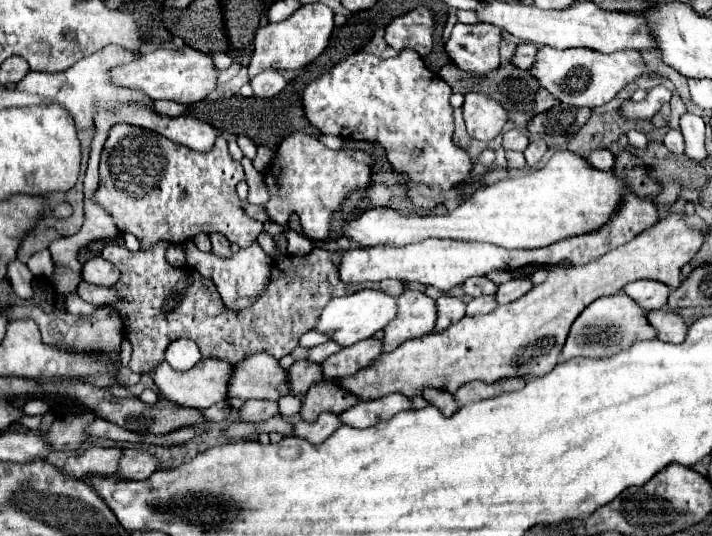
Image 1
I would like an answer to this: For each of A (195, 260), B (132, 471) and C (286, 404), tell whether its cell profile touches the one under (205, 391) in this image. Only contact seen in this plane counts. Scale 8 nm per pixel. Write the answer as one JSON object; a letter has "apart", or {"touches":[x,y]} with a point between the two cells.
{"A":"apart","B":"apart","C":"apart"}

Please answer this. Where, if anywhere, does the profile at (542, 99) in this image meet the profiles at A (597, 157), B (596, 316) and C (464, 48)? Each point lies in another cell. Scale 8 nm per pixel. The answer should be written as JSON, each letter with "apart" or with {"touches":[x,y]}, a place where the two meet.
{"A":"apart","B":"apart","C":{"touches":[472,72]}}

